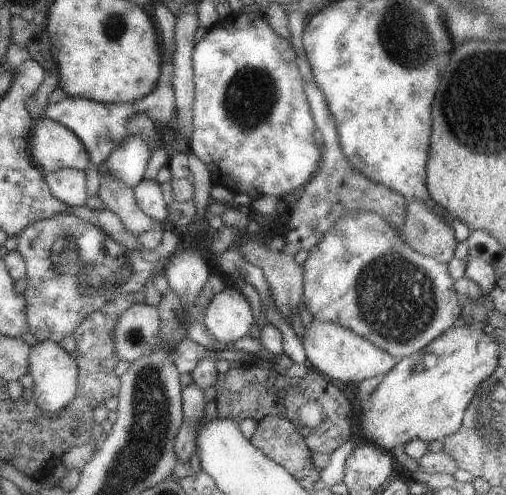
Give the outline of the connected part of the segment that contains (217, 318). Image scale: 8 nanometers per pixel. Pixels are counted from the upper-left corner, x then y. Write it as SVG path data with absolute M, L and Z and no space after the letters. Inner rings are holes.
M227 284L215 294L201 312L207 332L222 343L245 338L258 319L245 295L233 284Z

